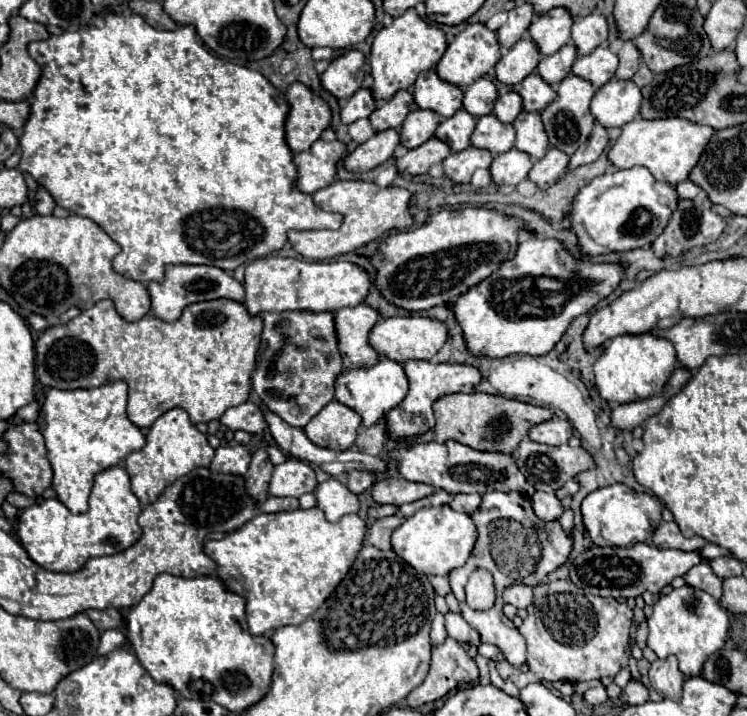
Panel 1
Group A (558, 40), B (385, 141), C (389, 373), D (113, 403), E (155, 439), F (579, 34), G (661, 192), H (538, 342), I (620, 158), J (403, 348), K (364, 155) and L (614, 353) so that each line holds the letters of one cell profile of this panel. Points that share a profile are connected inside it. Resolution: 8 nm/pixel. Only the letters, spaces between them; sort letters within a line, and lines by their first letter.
A
B K
C
D
E
F
G
H
I
J
L

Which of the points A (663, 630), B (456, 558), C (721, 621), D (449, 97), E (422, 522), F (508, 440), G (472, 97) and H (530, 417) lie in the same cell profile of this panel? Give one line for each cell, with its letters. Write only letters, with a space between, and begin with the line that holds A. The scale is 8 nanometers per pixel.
A C
B E
D
F H
G

